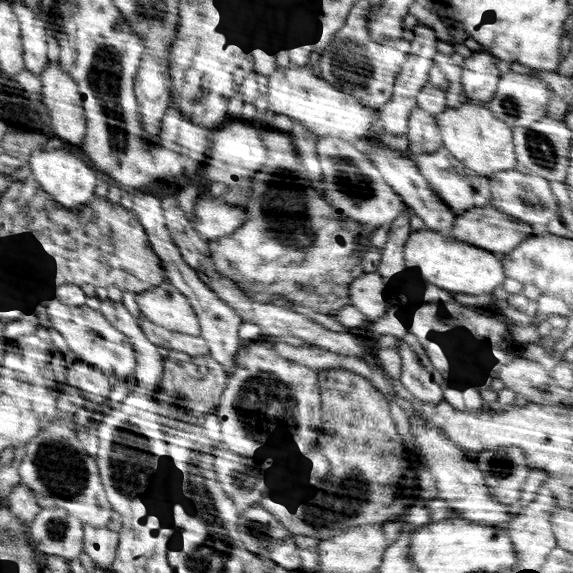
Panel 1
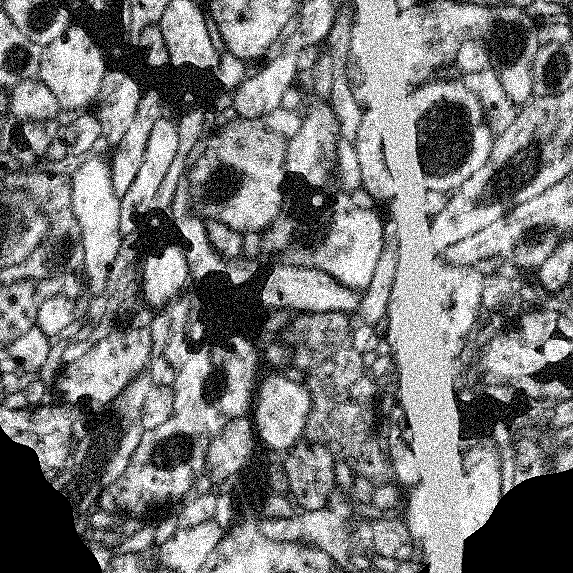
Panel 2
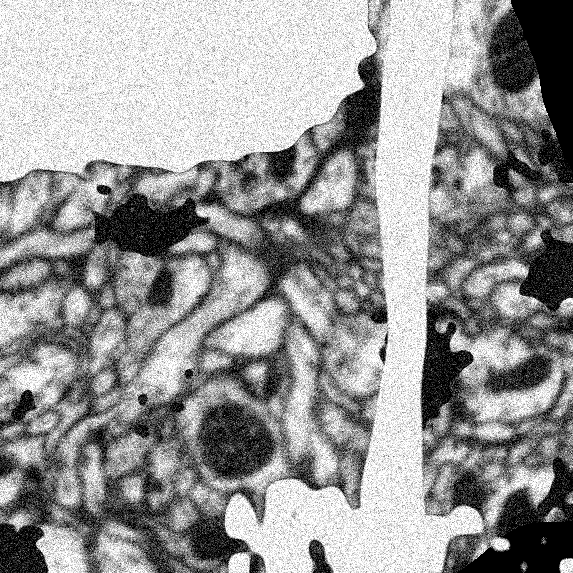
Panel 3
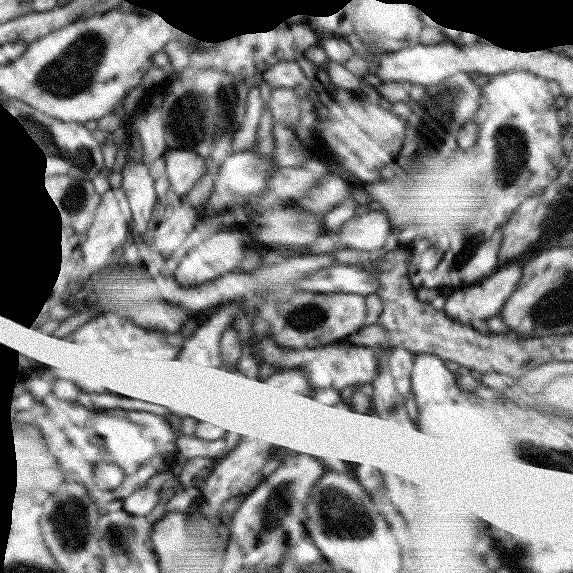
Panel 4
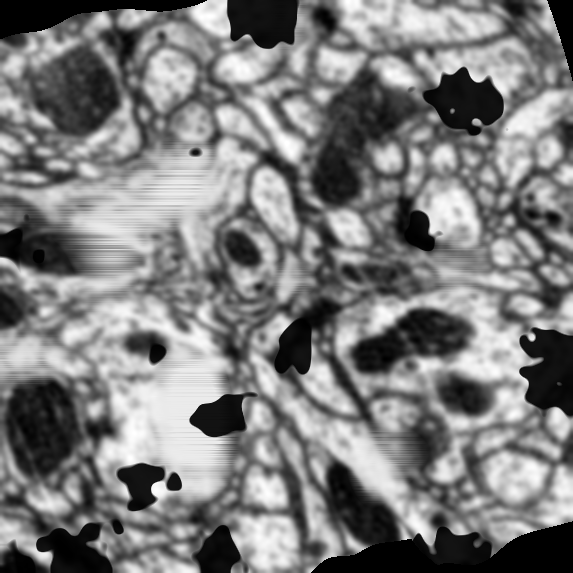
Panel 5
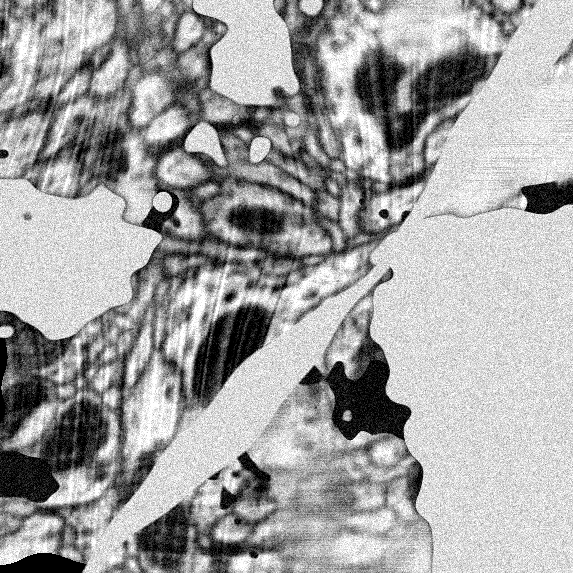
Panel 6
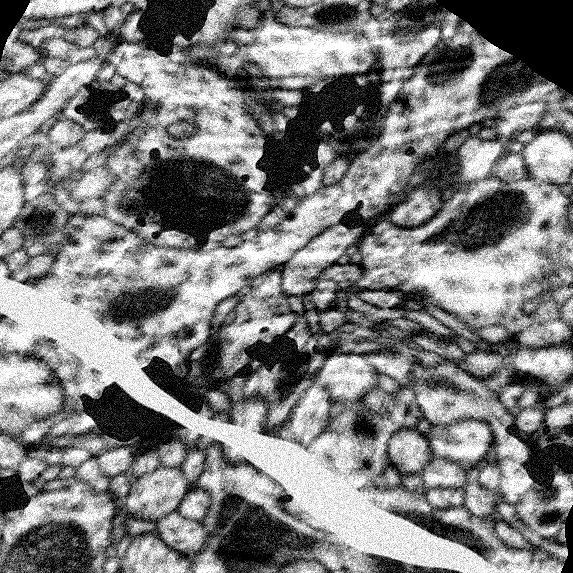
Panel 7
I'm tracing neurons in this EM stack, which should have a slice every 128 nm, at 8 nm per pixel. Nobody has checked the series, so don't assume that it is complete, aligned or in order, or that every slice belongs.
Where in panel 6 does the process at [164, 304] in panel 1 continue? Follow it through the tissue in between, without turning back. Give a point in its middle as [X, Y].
[103, 125]

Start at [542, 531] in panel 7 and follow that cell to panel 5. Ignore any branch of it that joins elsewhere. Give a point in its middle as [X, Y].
[549, 150]

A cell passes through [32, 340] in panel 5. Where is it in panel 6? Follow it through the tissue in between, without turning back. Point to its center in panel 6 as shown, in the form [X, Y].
[398, 495]

